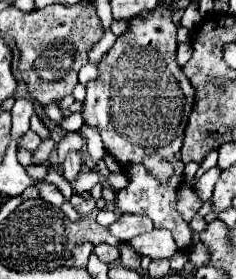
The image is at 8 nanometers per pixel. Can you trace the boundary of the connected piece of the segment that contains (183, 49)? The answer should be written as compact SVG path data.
M179 43L176 52L176 58L175 58L176 62L180 66L183 66L191 58L192 52L193 49L190 43Z

